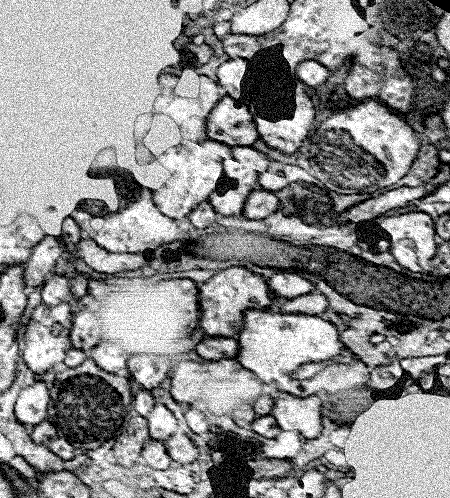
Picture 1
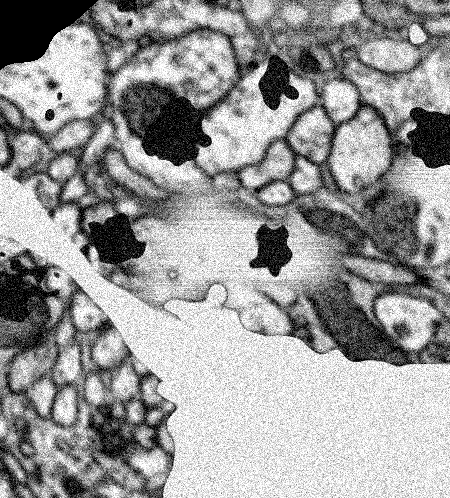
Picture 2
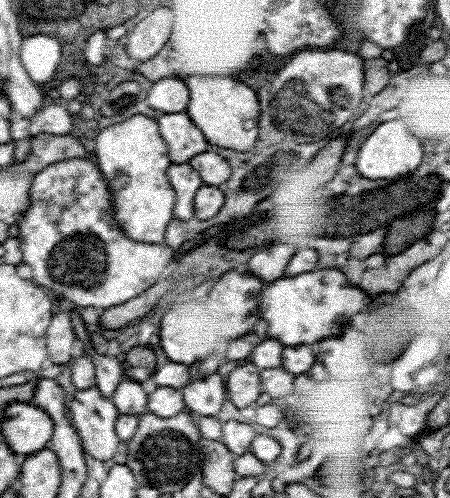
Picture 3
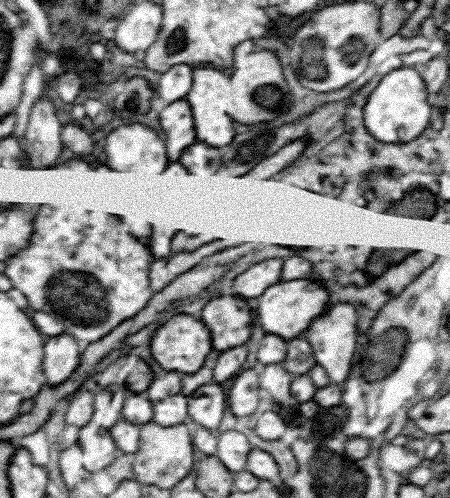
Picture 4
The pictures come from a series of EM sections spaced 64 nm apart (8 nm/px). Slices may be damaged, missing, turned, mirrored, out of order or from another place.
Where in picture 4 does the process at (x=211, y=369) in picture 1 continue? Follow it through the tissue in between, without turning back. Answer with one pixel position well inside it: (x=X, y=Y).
(x=271, y=350)

